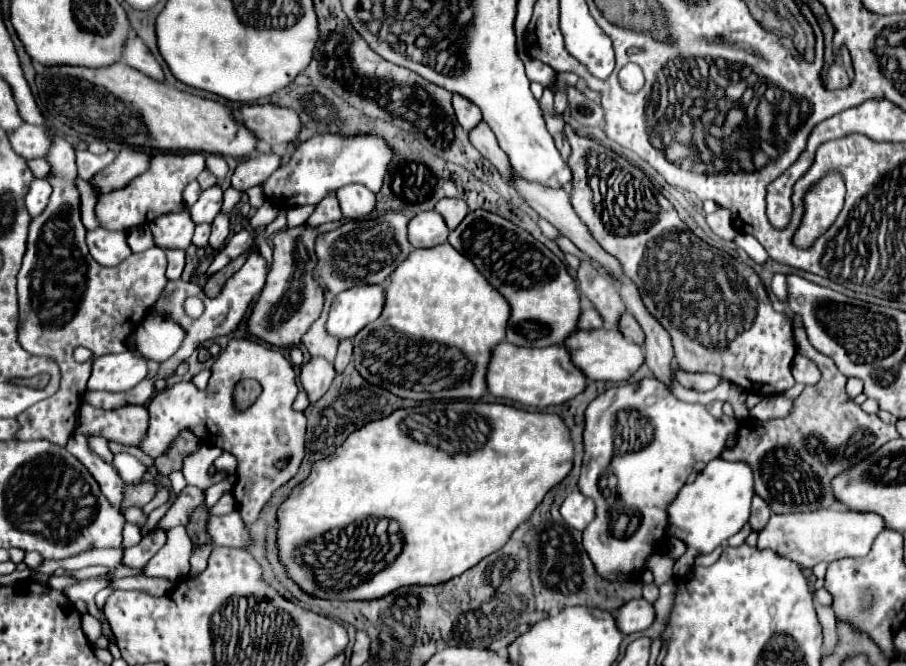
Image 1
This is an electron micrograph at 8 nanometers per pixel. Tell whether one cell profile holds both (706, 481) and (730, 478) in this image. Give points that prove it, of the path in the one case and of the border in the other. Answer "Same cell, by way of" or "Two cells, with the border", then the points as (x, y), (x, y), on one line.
Same cell, by way of (720, 480)

